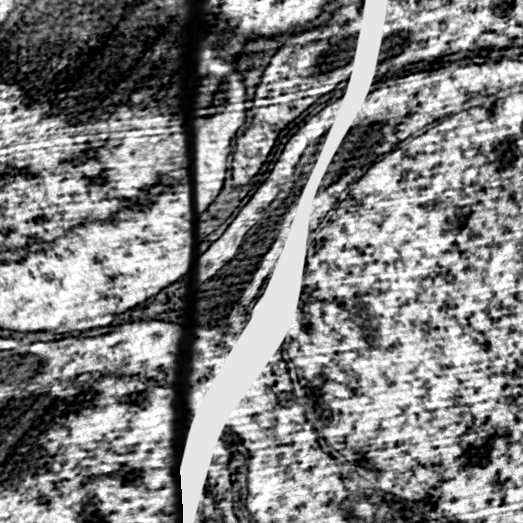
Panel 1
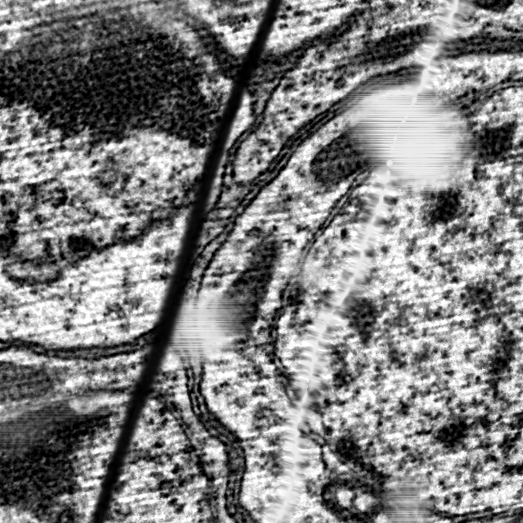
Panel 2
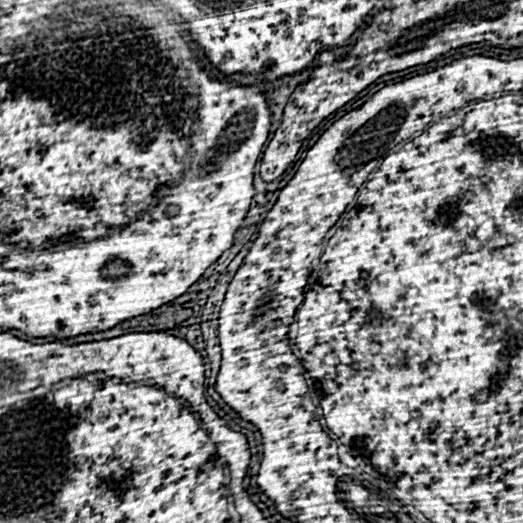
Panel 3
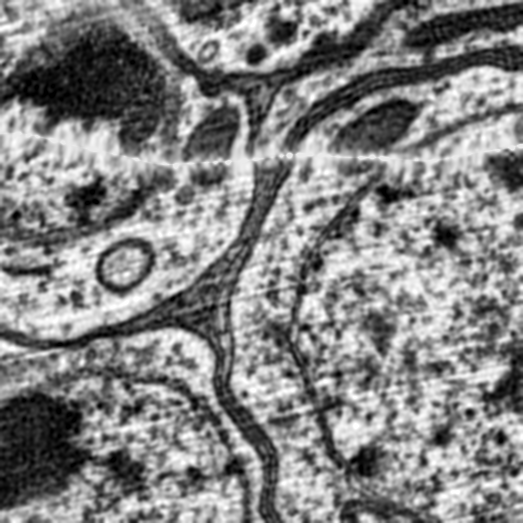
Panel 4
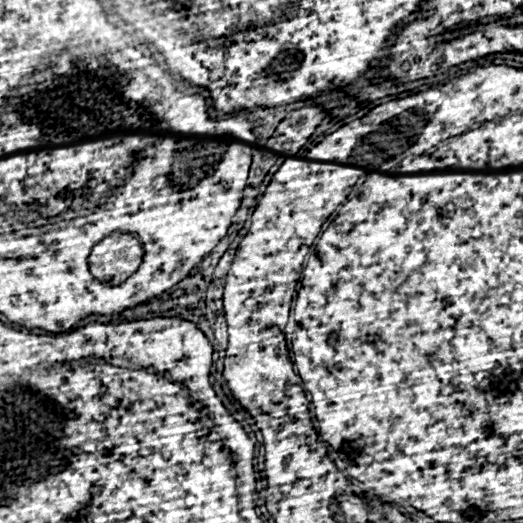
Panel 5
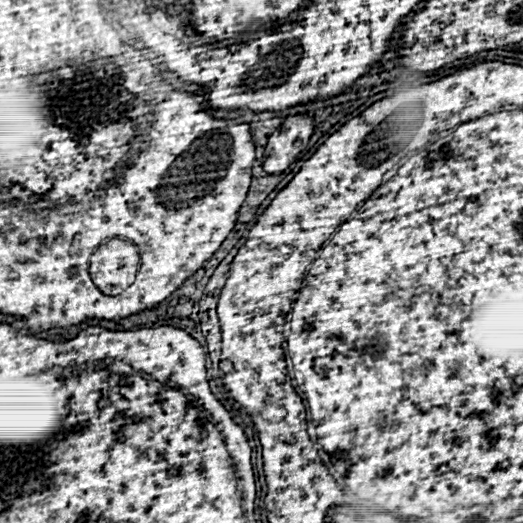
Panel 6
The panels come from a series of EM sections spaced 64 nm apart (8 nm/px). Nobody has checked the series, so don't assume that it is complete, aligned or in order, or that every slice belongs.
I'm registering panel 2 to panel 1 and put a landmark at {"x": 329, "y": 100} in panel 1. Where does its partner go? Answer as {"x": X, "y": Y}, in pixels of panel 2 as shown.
{"x": 341, "y": 105}

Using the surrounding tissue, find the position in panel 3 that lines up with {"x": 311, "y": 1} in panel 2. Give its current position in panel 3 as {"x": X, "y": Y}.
{"x": 323, "y": 4}

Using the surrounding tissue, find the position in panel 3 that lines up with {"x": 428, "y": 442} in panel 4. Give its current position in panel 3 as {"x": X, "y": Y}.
{"x": 417, "y": 437}

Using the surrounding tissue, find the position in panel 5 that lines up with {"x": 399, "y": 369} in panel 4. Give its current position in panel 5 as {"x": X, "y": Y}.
{"x": 391, "y": 360}

